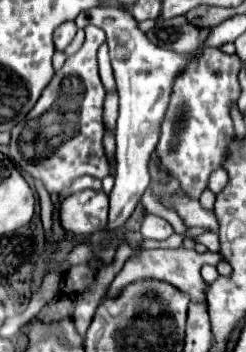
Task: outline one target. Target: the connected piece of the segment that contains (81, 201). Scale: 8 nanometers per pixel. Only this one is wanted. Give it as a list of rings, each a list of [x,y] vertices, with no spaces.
[[[81,190],[61,202],[61,226],[75,234],[93,234],[105,228],[109,196],[103,190]]]

